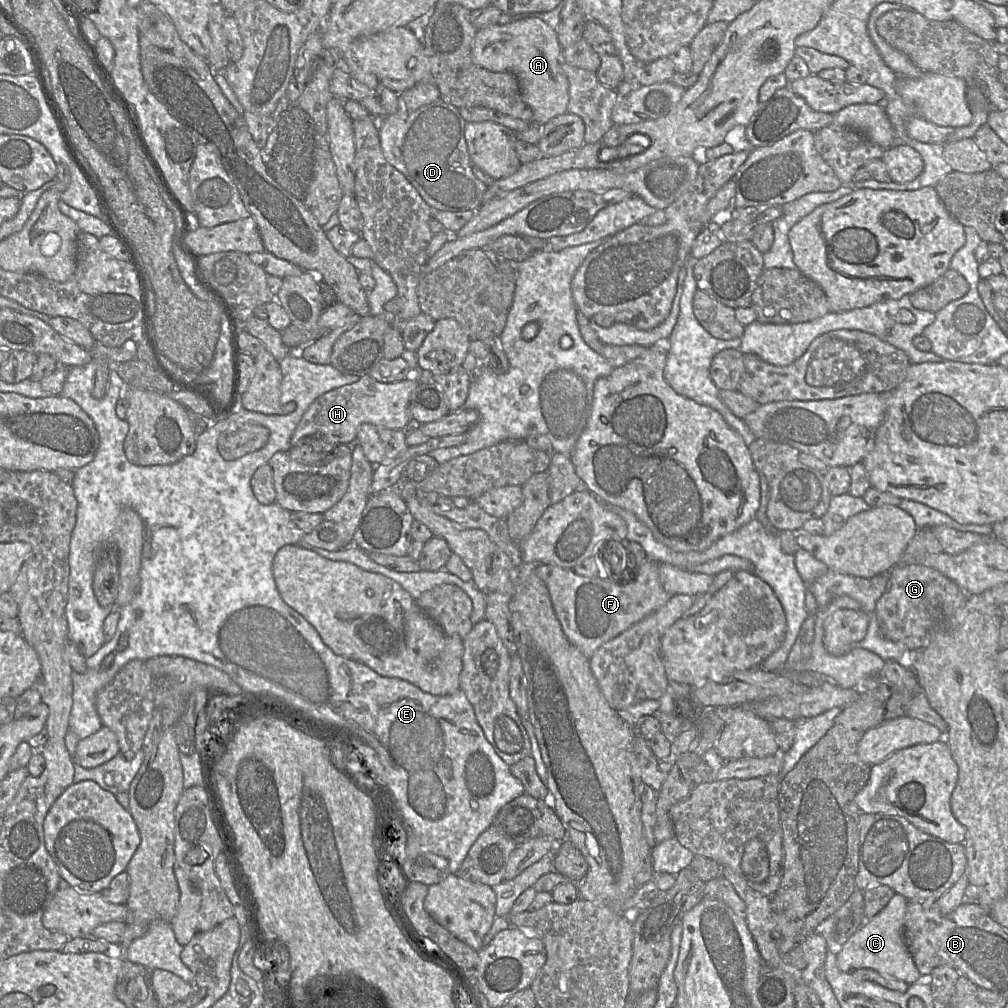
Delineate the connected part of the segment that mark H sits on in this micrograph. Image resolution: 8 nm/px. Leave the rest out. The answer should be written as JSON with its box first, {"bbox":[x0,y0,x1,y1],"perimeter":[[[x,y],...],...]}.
{"bbox":[290,375,420,447],"perimeter":[[[365,375],[355,383],[331,390],[318,397],[308,407],[291,437],[290,444],[292,447],[297,446],[301,439],[320,433],[322,435],[318,438],[326,442],[352,445],[355,443],[358,429],[363,423],[375,424],[388,429],[407,430],[415,426],[411,416],[411,402],[419,384],[420,382],[413,377],[394,383],[381,383],[370,375]]]}

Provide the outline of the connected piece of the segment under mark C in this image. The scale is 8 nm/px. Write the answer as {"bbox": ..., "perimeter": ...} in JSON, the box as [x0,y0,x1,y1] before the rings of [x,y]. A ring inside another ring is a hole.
{"bbox":[836,893,921,984],"perimeter":[[[895,893],[879,913],[866,919],[849,937],[844,937],[841,949],[836,954],[839,969],[843,972],[851,972],[855,969],[867,968],[889,974],[907,984],[917,982],[921,974],[909,953],[903,935],[908,902],[904,896]]]}

